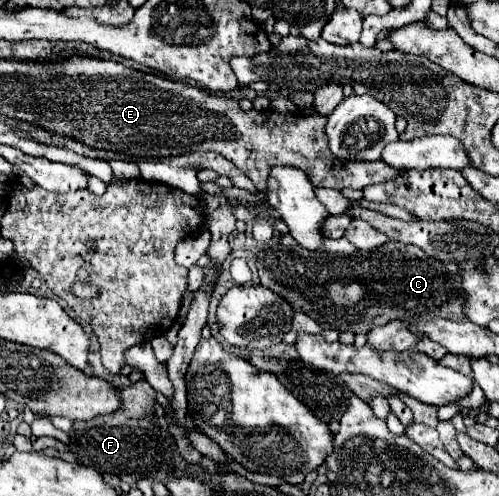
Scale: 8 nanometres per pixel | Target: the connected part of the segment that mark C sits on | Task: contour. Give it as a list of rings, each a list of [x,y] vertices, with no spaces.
[[[387,241],[383,247],[373,251],[347,253],[325,253],[325,251],[305,251],[303,247],[285,247],[281,243],[263,249],[257,255],[257,269],[261,285],[281,295],[297,313],[305,313],[315,319],[323,329],[367,333],[377,325],[385,325],[393,319],[407,323],[425,323],[431,319],[451,319],[467,321],[465,315],[465,291],[463,277],[451,263],[445,265],[429,255],[425,255],[415,245],[405,245],[399,241]]]

